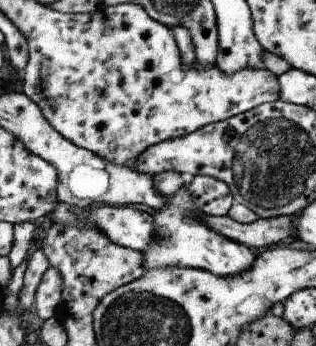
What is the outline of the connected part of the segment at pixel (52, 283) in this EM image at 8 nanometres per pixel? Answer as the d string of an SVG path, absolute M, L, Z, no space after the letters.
M50 267L37 290L37 313L42 320L56 316L63 295L63 276L58 269Z

